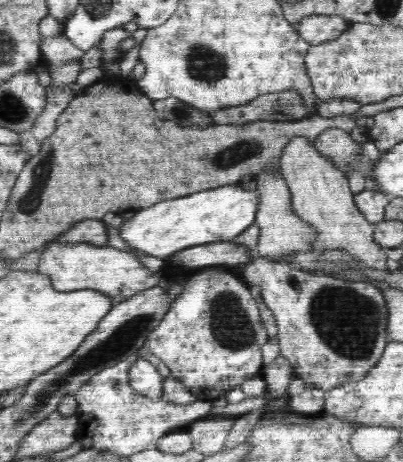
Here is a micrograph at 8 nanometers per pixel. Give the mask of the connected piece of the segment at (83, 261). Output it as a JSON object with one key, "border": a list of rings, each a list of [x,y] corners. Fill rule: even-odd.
{"border":[[[53,241],[44,248],[39,260],[38,272],[47,275],[57,292],[69,292],[75,289],[97,289],[107,293],[115,304],[129,300],[131,296],[161,282],[161,271],[151,272],[143,266],[139,258],[131,252],[117,248],[88,244],[85,241]]]}

